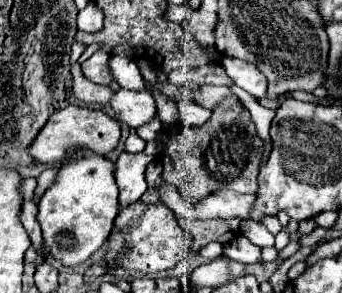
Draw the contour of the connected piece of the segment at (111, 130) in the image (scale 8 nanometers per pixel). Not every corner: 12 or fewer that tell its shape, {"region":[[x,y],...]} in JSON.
{"region":[[67,106],[51,114],[27,150],[35,162],[63,164],[75,148],[103,156],[119,122]]}

